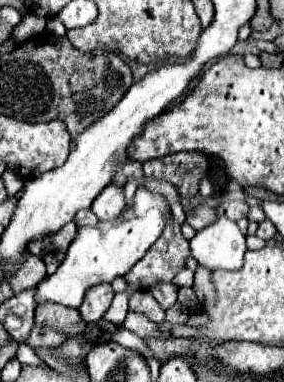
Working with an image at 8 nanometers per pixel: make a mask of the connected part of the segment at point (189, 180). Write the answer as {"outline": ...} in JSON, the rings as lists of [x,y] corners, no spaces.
{"outline":[[[180,152],[172,156],[164,156],[158,160],[148,160],[144,164],[146,178],[154,180],[168,180],[172,182],[182,202],[198,194],[198,182],[206,174],[208,160],[200,152]]]}

